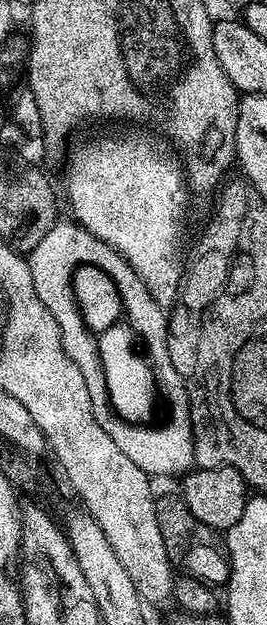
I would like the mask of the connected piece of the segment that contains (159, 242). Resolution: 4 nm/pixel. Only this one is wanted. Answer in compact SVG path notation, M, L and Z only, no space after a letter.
M108 133L105 137L92 137L72 149L73 157L68 161L68 170L64 173L64 193L68 196L68 205L72 208L71 216L76 224L90 231L98 239L102 239L110 248L118 250L130 263L130 267L140 276L146 285L146 291L162 306L168 307L177 300L181 286L182 251L184 245L184 212L188 209L190 190L186 184L186 174L181 162L171 152L166 153L156 142L151 141L144 133Z

